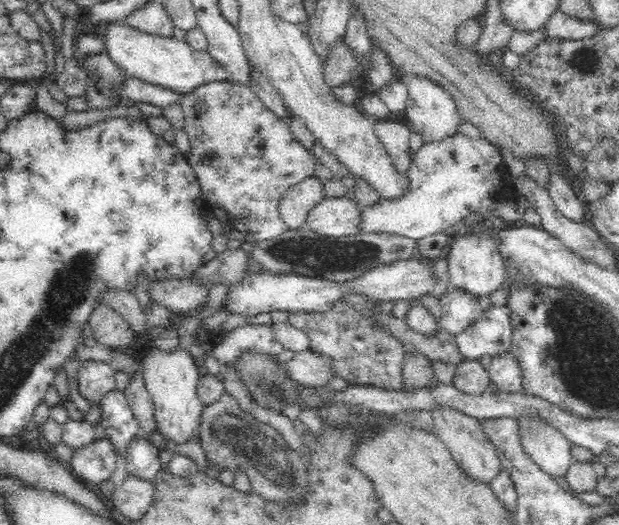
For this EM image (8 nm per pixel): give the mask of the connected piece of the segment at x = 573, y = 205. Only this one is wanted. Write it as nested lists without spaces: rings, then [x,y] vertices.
[[[553,175],[549,197],[555,202],[557,210],[570,221],[583,224],[589,223],[588,206],[580,201],[572,186],[564,179]]]

